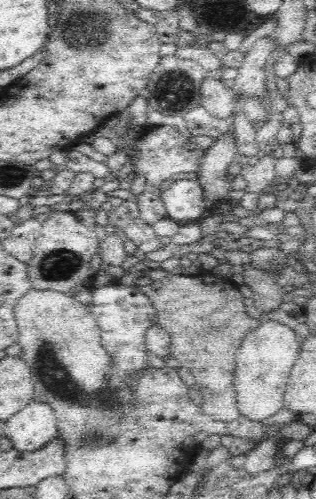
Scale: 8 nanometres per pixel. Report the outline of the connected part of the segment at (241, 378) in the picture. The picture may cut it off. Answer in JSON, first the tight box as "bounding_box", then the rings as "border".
{"bounding_box":[232,320,300,424],"border":[[[262,320],[259,327],[245,335],[235,355],[236,373],[232,379],[239,416],[263,424],[284,409],[287,381],[300,351],[297,343],[295,332],[278,320]]]}

